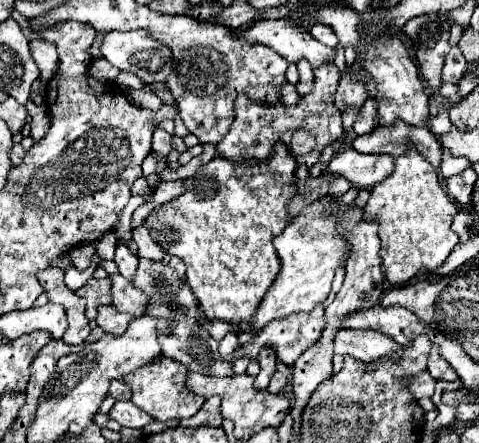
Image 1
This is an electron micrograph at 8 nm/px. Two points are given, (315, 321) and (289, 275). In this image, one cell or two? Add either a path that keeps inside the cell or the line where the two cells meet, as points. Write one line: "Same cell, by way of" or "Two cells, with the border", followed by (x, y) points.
Two cells, with the border (255, 333), (262, 331), (264, 326), (267, 326), (272, 320), (282, 319), (300, 312), (306, 313), (314, 310), (316, 306), (322, 305)

